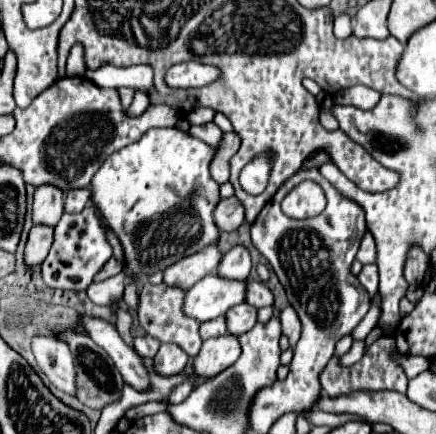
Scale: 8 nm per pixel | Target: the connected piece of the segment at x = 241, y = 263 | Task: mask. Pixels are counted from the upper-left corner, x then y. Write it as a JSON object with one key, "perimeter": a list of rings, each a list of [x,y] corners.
{"perimeter":[[[233,247],[223,255],[217,267],[217,275],[225,279],[247,279],[251,271],[251,257],[245,247]]]}

